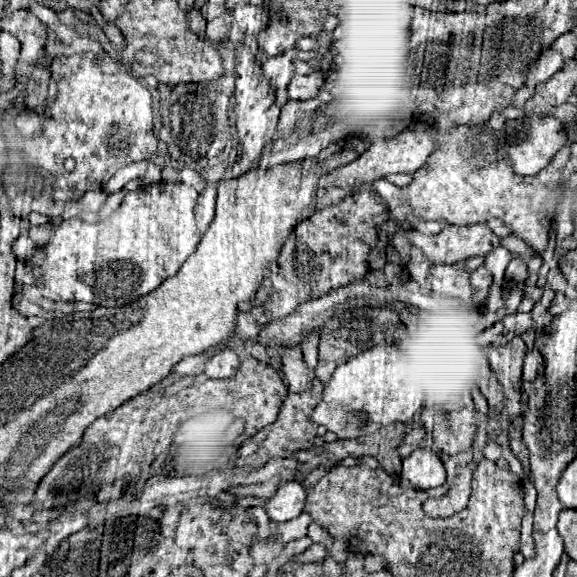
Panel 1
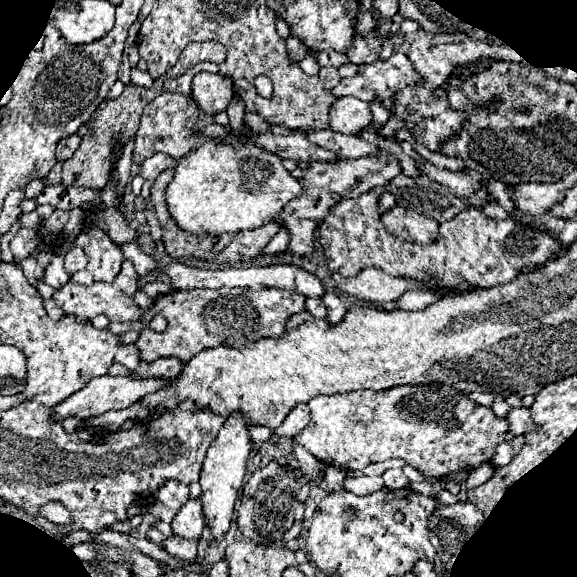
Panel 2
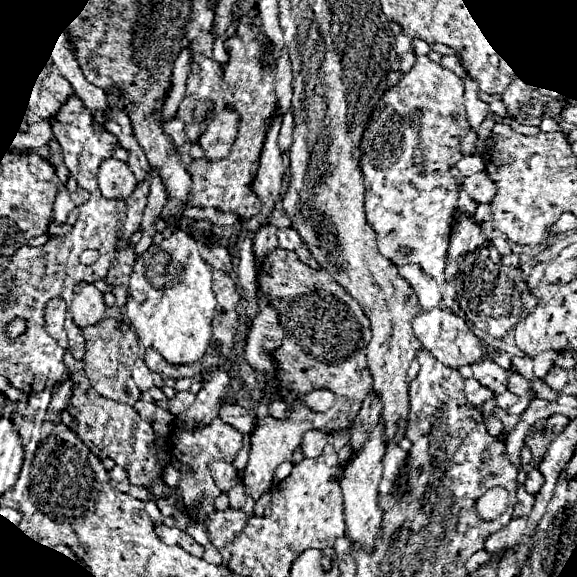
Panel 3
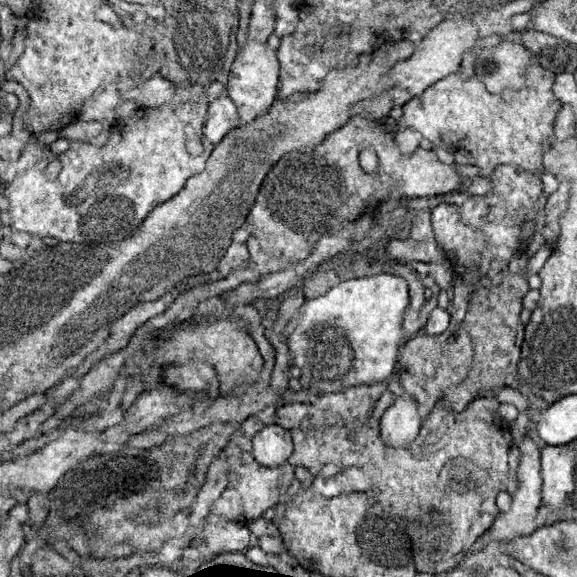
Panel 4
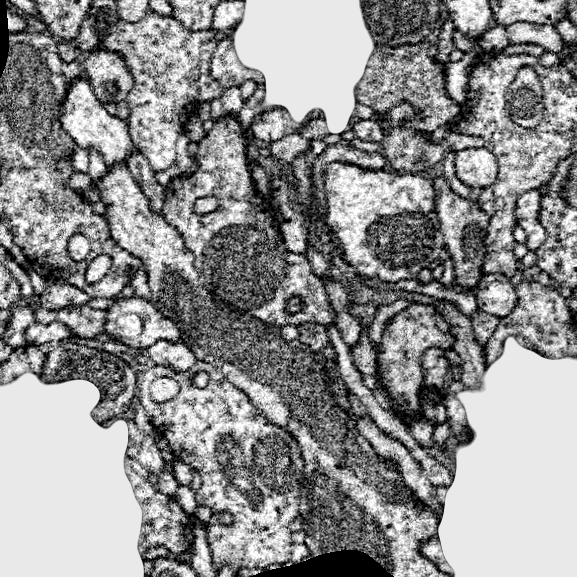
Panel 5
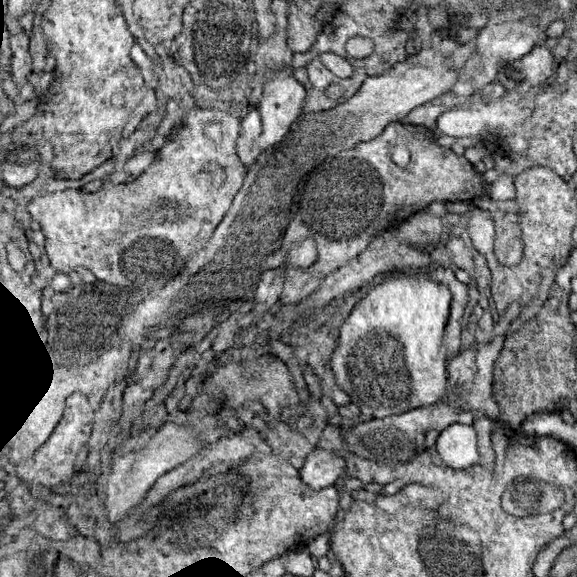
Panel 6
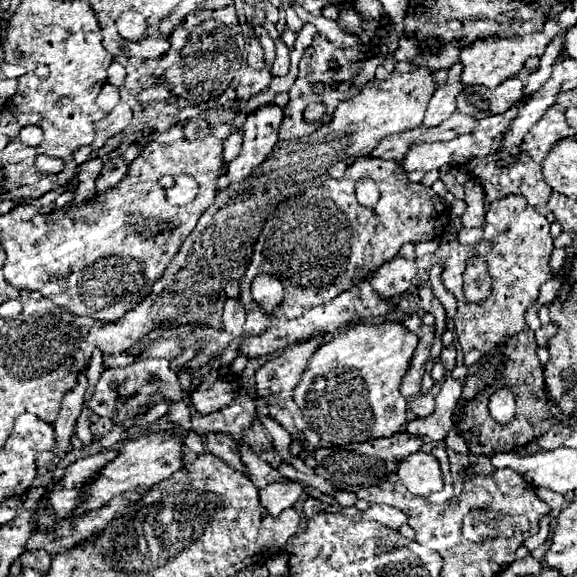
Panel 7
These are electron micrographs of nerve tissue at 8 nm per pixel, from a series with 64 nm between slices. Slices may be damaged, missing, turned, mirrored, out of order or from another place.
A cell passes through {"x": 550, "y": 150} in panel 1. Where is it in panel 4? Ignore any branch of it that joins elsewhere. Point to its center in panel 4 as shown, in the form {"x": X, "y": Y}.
{"x": 504, "y": 68}

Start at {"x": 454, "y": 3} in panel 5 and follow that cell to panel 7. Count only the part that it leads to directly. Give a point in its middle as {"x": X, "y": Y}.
{"x": 564, "y": 470}

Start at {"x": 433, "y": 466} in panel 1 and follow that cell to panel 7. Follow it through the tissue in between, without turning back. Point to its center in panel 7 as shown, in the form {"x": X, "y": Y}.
{"x": 421, "y": 474}

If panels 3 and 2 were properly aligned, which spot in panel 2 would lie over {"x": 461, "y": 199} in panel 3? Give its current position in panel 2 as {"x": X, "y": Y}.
{"x": 357, "y": 472}

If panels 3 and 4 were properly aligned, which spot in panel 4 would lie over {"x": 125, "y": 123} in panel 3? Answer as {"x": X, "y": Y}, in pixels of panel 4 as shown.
{"x": 218, "y": 459}

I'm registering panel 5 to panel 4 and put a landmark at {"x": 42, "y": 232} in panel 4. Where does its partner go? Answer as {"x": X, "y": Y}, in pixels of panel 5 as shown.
{"x": 290, "y": 528}

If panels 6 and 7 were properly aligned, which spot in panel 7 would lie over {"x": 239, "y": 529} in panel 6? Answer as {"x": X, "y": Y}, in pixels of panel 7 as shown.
{"x": 194, "y": 548}

